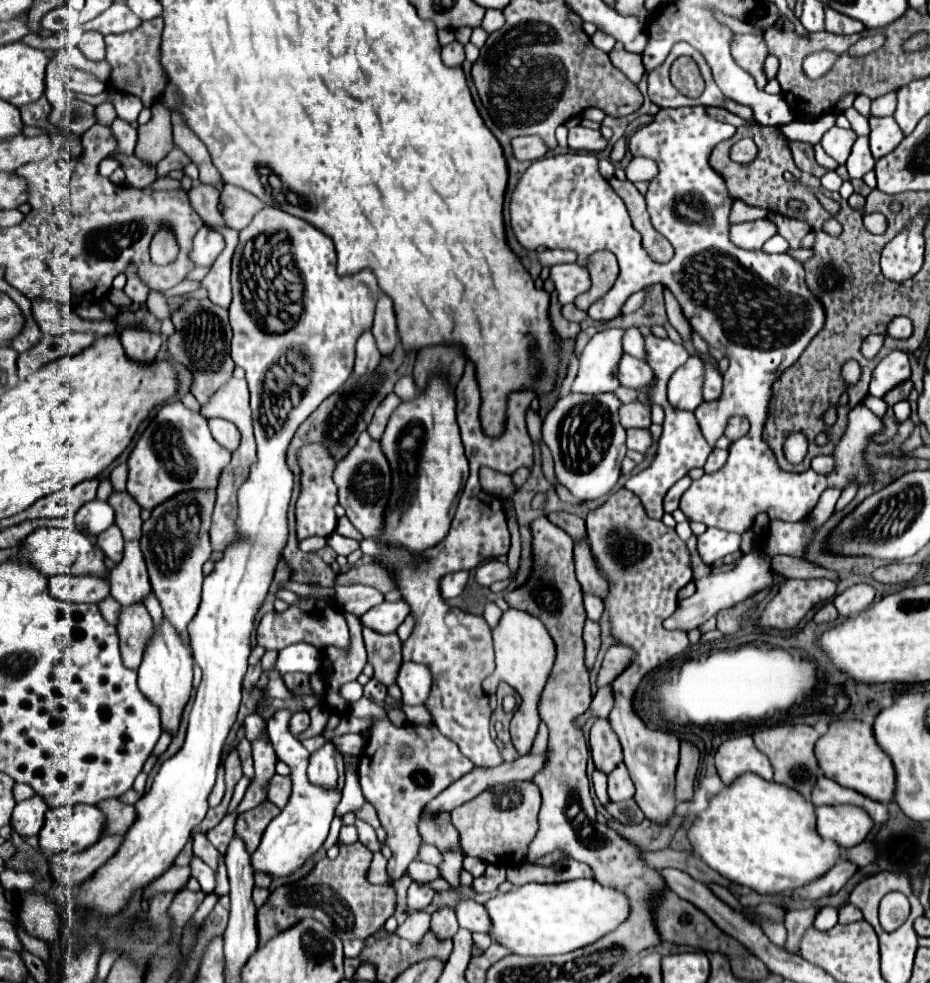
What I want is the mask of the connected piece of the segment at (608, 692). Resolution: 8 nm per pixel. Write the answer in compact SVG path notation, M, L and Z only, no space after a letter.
M602 686L602 688L598 688L598 692L596 692L596 696L594 696L594 700L592 700L590 710L588 710L586 714L578 716L576 726L582 728L582 726L586 724L588 718L598 716L598 714L606 714L606 716L608 716L608 712L612 710L612 700L614 700L614 698L612 698L612 688L610 688L610 686Z

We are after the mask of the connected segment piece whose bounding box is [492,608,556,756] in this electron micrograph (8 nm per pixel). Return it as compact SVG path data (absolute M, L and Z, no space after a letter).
M508 608L502 614L498 626L492 628L492 640L494 640L494 652L496 652L496 670L492 680L508 682L522 696L522 704L516 710L510 724L510 736L512 736L512 744L516 752L524 756L532 750L532 744L538 732L538 724L540 724L538 700L546 684L546 678L550 674L550 668L554 664L556 648L546 626L536 616L522 610L514 610L514 608Z

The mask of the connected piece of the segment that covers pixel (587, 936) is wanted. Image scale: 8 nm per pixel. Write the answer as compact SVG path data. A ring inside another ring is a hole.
M568 880L556 884L524 884L506 894L496 894L484 904L490 916L488 936L518 956L556 956L578 950L628 918L628 898L600 886L596 880Z

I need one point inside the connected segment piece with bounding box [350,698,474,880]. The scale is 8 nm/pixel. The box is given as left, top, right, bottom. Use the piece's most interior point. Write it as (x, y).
(398, 788)

